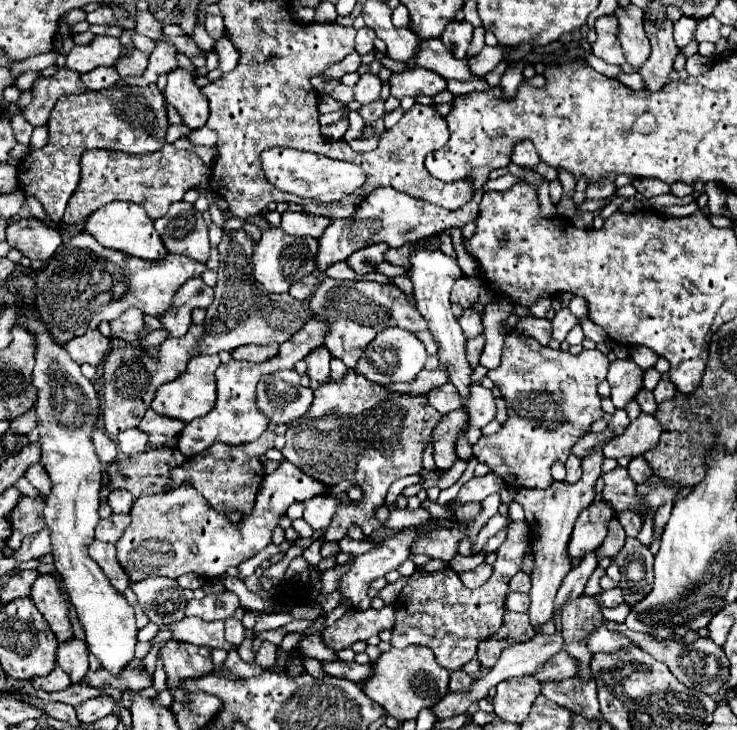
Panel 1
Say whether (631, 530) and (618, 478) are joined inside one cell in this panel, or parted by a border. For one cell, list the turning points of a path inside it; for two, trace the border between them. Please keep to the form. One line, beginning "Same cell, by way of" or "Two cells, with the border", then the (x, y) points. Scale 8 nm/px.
Two cells, with the border (616, 514), (621, 511), (629, 510), (641, 512), (644, 516)

